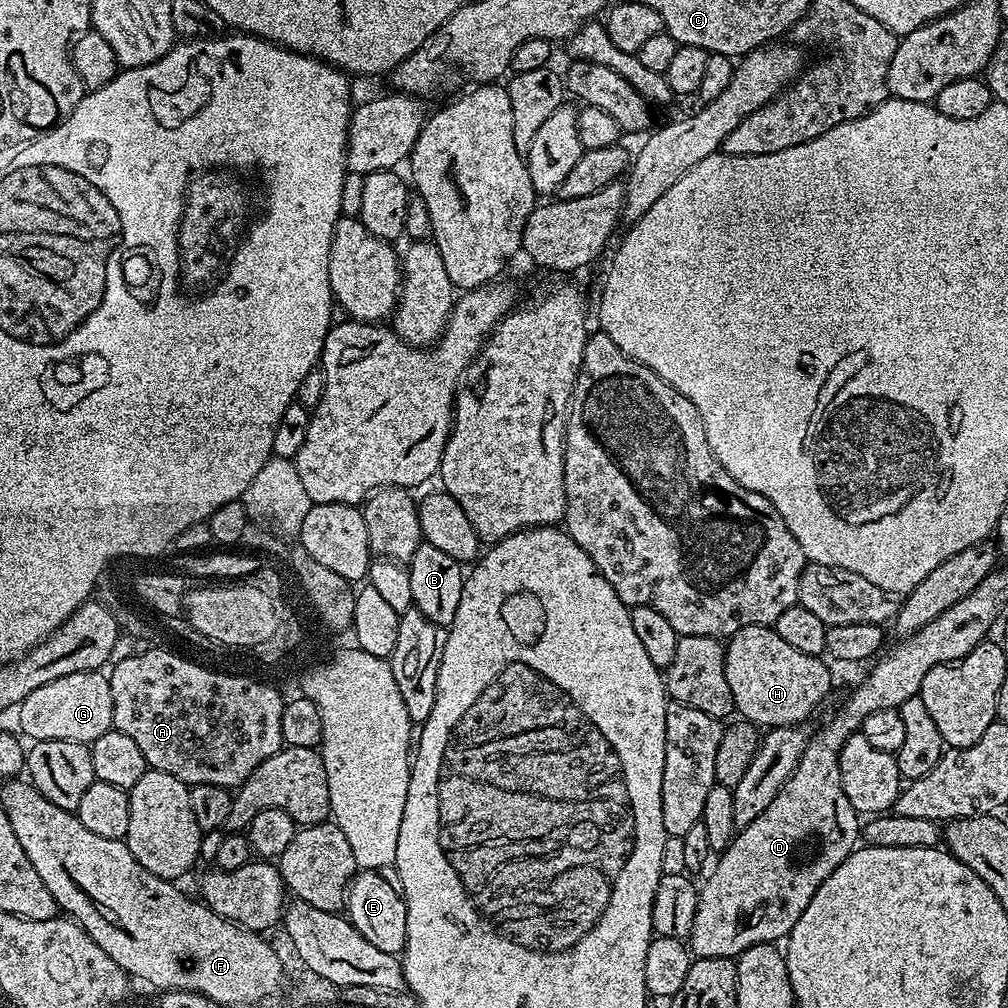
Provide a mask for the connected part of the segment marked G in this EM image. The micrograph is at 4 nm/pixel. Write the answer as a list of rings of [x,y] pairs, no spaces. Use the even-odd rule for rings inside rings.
[[[99,671],[75,672],[54,682],[46,682],[21,702],[19,712],[19,731],[25,737],[28,735],[29,741],[65,740],[91,745],[93,740],[112,728],[112,695],[108,676]]]

